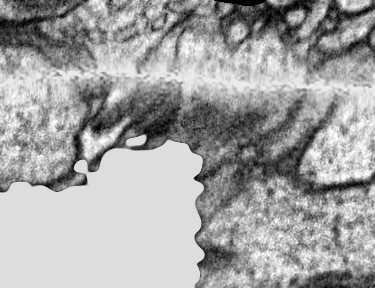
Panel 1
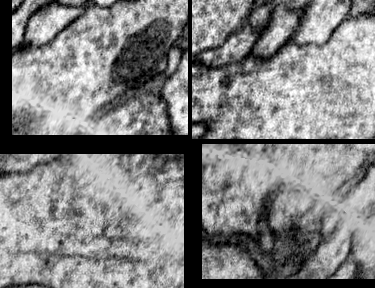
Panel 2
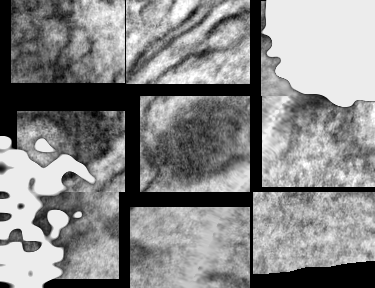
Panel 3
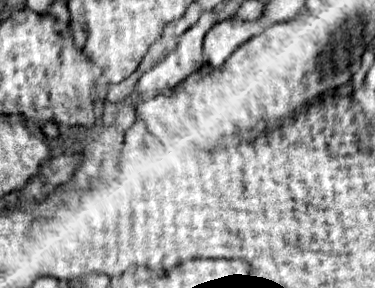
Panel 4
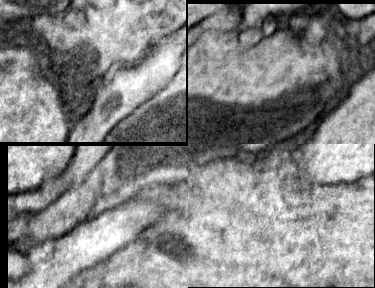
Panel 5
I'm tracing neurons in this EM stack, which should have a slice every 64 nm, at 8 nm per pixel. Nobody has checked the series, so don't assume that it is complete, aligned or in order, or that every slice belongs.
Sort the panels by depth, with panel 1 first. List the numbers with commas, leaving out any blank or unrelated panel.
1, 5, 3, 2, 4

